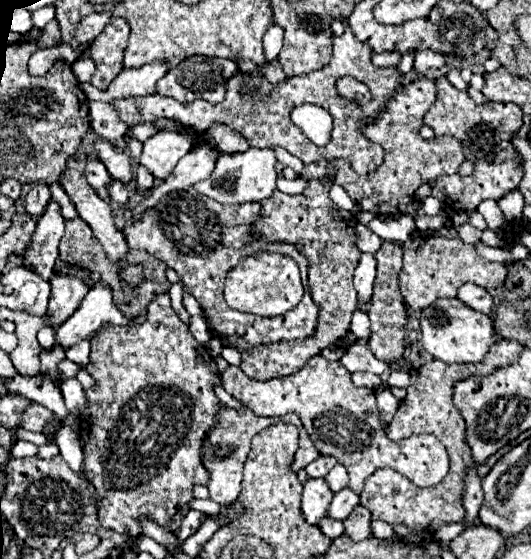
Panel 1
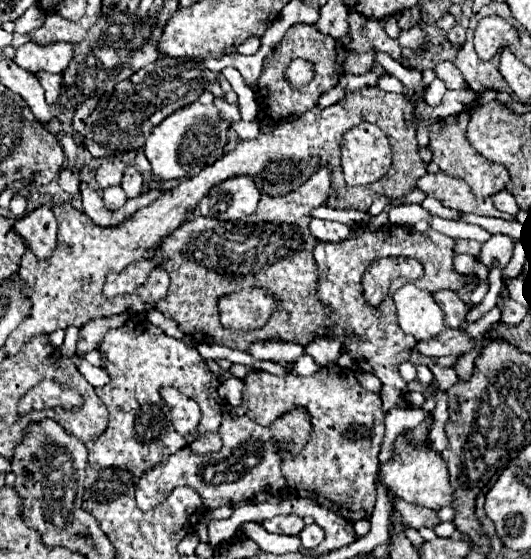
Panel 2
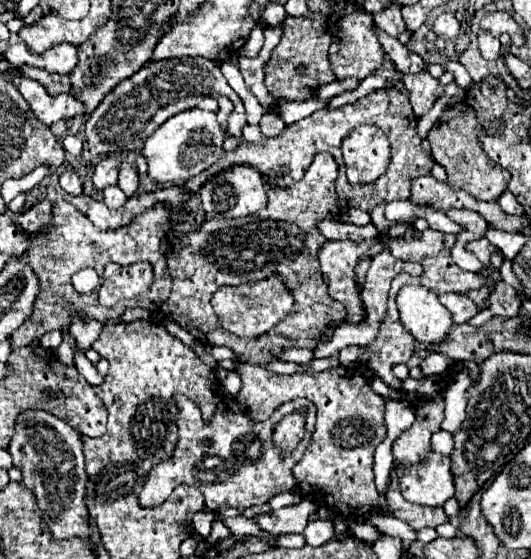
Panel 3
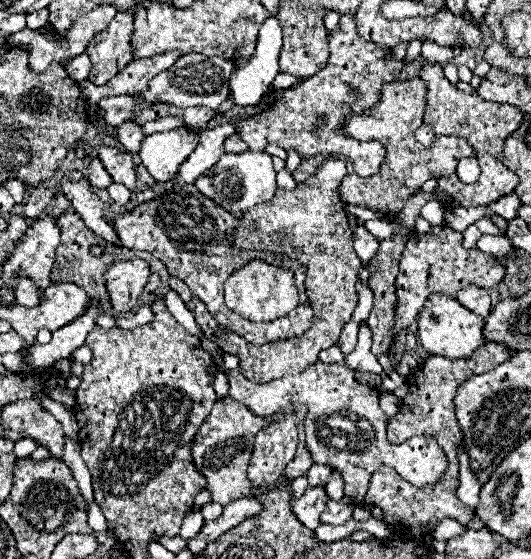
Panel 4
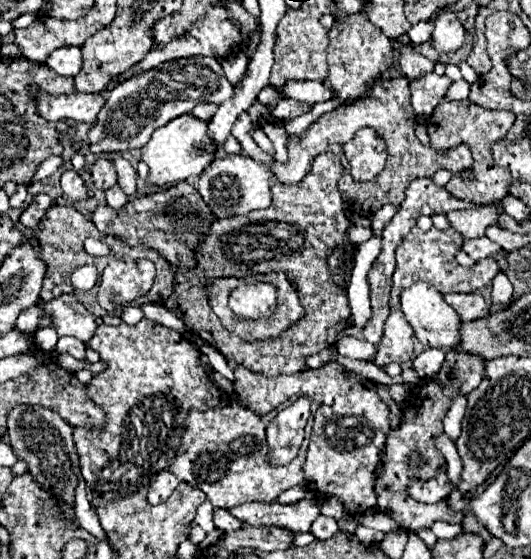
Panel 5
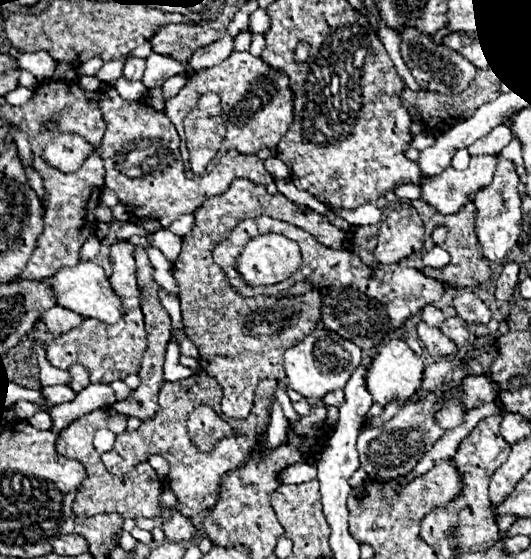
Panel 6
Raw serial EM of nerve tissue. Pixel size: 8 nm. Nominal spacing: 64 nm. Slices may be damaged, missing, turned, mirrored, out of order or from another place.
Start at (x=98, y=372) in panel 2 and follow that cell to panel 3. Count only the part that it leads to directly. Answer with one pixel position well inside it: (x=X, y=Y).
(x=89, y=371)

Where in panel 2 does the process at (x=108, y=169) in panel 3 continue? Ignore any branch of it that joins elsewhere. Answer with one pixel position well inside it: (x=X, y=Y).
(x=111, y=173)

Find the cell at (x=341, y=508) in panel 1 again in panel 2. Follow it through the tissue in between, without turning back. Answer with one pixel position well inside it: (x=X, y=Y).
(x=312, y=535)

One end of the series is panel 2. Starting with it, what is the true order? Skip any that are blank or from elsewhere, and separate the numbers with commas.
2, 3, 5, 6, 4, 1

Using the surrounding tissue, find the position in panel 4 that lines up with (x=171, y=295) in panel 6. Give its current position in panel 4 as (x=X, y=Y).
(x=360, y=293)

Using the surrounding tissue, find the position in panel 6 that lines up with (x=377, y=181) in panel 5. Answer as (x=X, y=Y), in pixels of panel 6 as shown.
(x=188, y=407)

